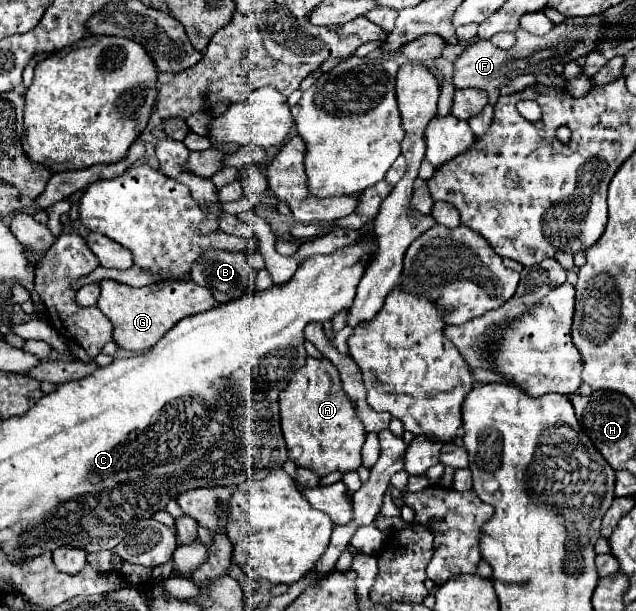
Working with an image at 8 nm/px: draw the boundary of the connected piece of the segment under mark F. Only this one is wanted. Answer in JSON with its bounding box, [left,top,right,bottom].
[453,17,611,91]

